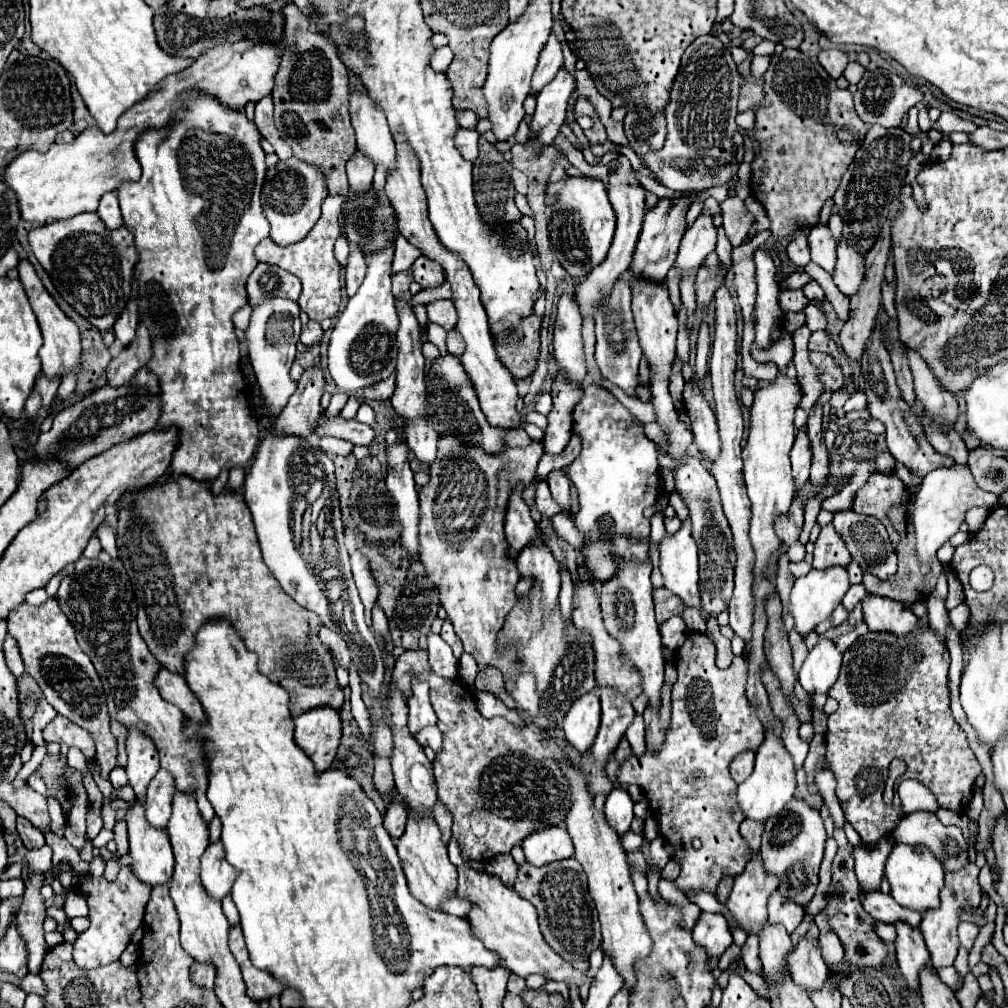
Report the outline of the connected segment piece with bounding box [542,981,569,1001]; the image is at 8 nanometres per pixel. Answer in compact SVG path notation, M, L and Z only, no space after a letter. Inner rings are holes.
M547 981L542 988L550 993L559 993L565 1000L569 1001L568 986L564 982Z

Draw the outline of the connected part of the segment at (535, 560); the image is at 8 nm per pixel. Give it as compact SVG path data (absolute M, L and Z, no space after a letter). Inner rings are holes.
M530 546L518 556L518 572L522 576L532 576L542 582L542 604L548 614L558 602L560 592L560 564L554 560L548 546Z

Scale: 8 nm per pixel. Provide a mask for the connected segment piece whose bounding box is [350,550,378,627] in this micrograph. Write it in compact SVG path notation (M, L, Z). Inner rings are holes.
M354 550L354 552L350 554L350 562L352 562L352 574L354 574L354 580L356 580L360 598L362 598L362 602L364 602L365 621L367 625L371 627L371 611L372 606L376 604L376 598L378 598L378 586L376 586L376 580L374 580L374 576L372 576L368 558L366 558L360 550Z

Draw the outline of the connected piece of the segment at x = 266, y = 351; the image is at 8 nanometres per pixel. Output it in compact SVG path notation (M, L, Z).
M274 298L252 308L250 326L246 330L250 364L254 368L260 392L268 406L268 418L272 420L272 424L278 418L278 412L286 406L288 398L296 390L296 382L290 378L290 366L296 356L298 336L300 336L300 308L296 302Z

